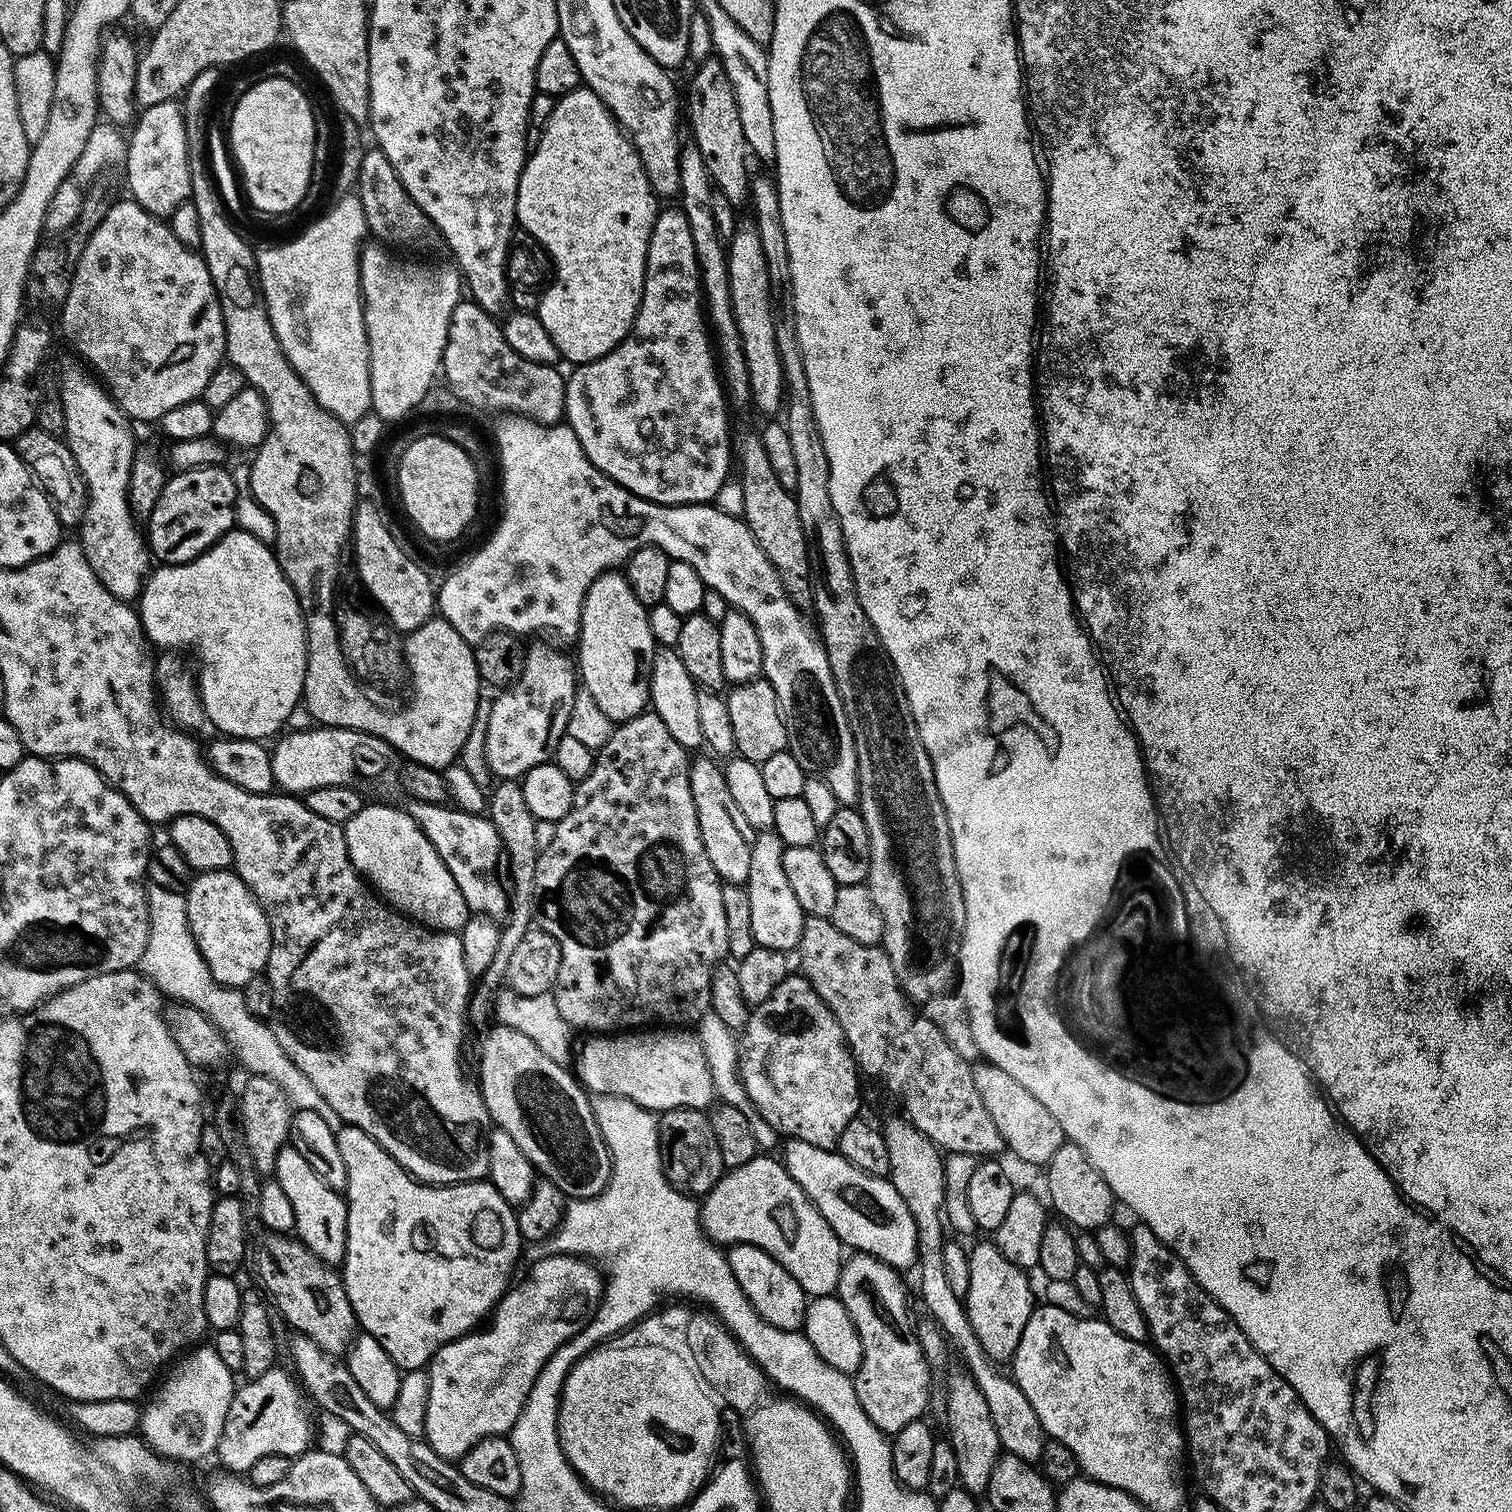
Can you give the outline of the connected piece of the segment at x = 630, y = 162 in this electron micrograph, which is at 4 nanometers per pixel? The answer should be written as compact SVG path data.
M581 86L575 88L570 94L559 97L550 118L544 123L544 131L540 133L538 146L531 149L530 155L525 159L524 169L518 182L516 219L519 227L523 231L529 232L542 245L543 251L552 255L552 260L556 263L556 272L554 268L554 275L551 277L548 287L544 289L543 298L540 299L538 315L542 326L546 326L554 346L558 346L561 357L565 361L568 359L569 365L588 364L592 360L602 358L610 350L614 350L614 346L618 346L627 338L628 331L632 329L636 312L640 308L640 295L644 289L644 263L648 253L648 239L656 221L657 211L658 197L646 178L646 170L642 166L636 147L622 131L618 121L612 117L612 111L600 101L598 94L591 92L587 86Z

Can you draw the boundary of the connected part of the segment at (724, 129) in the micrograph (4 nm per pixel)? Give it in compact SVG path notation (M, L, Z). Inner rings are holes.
M718 58L701 60L695 68L696 73L688 84L688 104L686 100L686 124L692 127L690 140L702 154L702 162L706 162L715 191L722 192L732 205L738 206L747 201L750 192L750 151L742 132L741 119L738 118L734 90Z

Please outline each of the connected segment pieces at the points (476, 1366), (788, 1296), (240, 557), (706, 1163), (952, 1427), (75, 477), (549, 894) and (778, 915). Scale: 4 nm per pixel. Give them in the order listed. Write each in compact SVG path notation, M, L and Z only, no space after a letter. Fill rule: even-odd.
M575 1254L547 1255L533 1262L528 1277L521 1284L513 1283L509 1287L491 1313L485 1332L473 1330L467 1336L451 1340L428 1361L428 1397L424 1411L423 1439L442 1458L459 1461L479 1440L511 1433L542 1366L552 1357L554 1350L558 1350L558 1346L581 1332L586 1321L596 1311L596 1305L604 1295L605 1281L601 1269L599 1272L596 1269L599 1267L593 1261Z
M733 1244L727 1249L726 1255L734 1278L738 1278L738 1286L742 1286L742 1294L746 1294L750 1306L754 1306L762 1319L783 1332L799 1332L803 1329L810 1297L778 1261L753 1244Z
M241 530L227 532L219 542L205 550L198 559L185 564L164 564L157 572L155 569L149 575L144 591L138 597L138 611L149 645L156 647L157 644L160 650L185 650L184 648L189 648L196 655L200 701L204 707L207 723L213 724L218 730L217 733L223 734L225 737L240 737L256 741L263 741L264 736L273 735L272 737L275 737L281 731L279 728L291 718L296 704L298 708L301 703L304 694L304 679L306 678L306 658L308 657L306 615L300 608L299 598L292 589L292 584L278 566L275 551L253 534Z
M672 1108L663 1112L659 1117L657 1137L660 1164L663 1166L664 1177L672 1188L692 1196L707 1195L726 1170L717 1135L714 1134L707 1113L696 1108Z
M967 1370L950 1373L944 1384L944 1392L948 1395L944 1400L949 1428L946 1439L952 1444L958 1460L959 1487L973 1494L987 1493L990 1474L1002 1454L998 1430L994 1430L994 1422L990 1422L990 1406L986 1406L982 1390L978 1390L974 1378Z
M34 427L26 430L14 441L16 453L26 462L32 471L37 484L48 493L61 525L65 529L75 529L83 521L84 512L88 508L88 494L84 486L84 475L78 470L78 462L74 462L74 454L61 437L46 434L46 430Z
M651 710L639 712L634 718L617 723L609 740L595 753L590 774L575 785L572 805L566 818L555 821L548 845L539 849L534 875L532 915L535 927L541 928L562 950L563 972L558 993L564 999L562 1012L573 1025L593 1028L596 1034L612 1034L617 1030L648 1030L653 1026L692 1026L714 1008L714 981L723 956L729 955L726 934L726 910L722 910L722 881L714 870L702 842L694 796L690 794L689 749L674 739L666 724Z
M760 830L751 841L750 870L746 887L750 894L750 922L752 923L753 941L761 948L780 951L785 954L799 949L804 933L806 913L798 906L798 897L790 887L790 878L782 866L786 845L774 830ZM756 836L756 840L755 840Z

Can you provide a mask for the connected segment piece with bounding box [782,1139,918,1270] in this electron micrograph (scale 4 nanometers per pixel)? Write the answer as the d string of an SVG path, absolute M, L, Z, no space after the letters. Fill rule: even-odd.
M789 1139L785 1144L788 1144L784 1148L784 1156L782 1155L785 1170L790 1174L790 1178L794 1178L794 1182L798 1182L798 1186L802 1186L810 1202L820 1211L822 1218L834 1230L845 1249L852 1248L848 1250L870 1254L897 1270L917 1267L918 1229L902 1194L894 1190L891 1179L871 1176L858 1170L858 1166L846 1162L846 1158L842 1158L835 1150L810 1146L810 1142L794 1139Z

